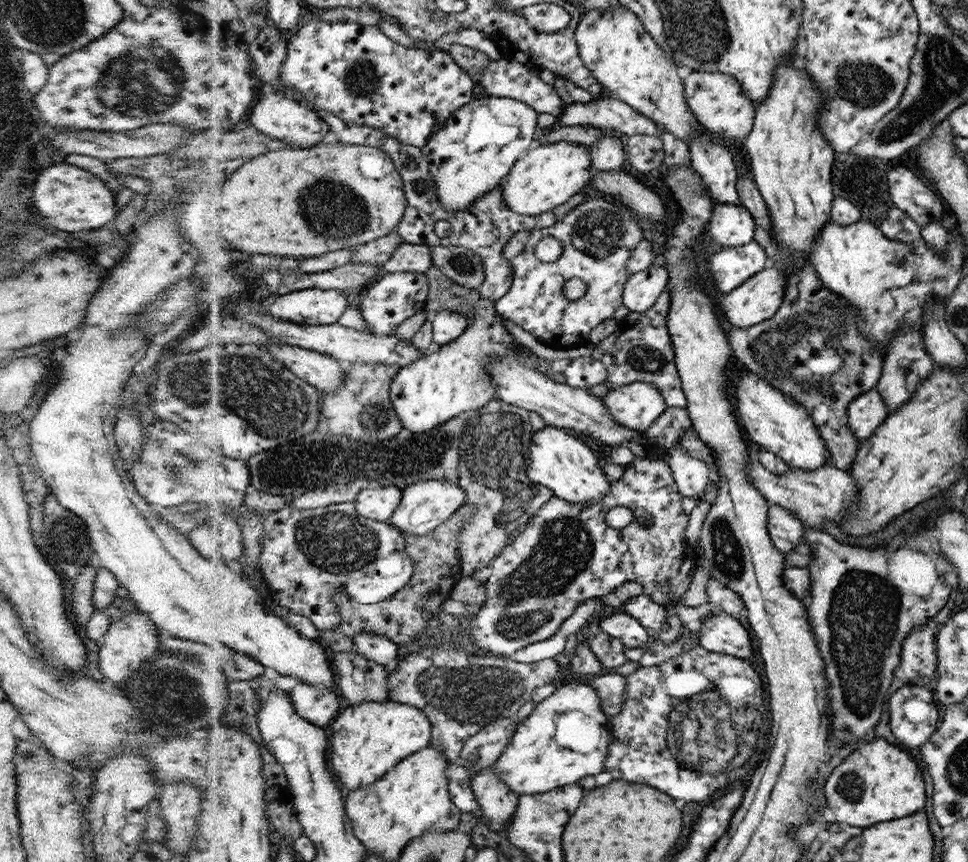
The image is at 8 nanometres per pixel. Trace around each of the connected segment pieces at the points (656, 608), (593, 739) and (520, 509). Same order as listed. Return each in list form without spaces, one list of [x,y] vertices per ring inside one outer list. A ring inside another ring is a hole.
[[[644,593],[624,601],[622,611],[636,618],[652,634],[659,634],[663,629],[668,629],[666,608],[654,603]]]
[[[588,684],[557,686],[551,696],[536,704],[532,713],[518,722],[508,745],[493,764],[494,772],[518,796],[542,794],[576,784],[588,774],[600,774],[609,758],[612,738],[613,724],[601,708],[596,689]]]
[[[493,399],[482,410],[471,411],[468,420],[464,424],[464,431],[460,435],[460,484],[466,494],[463,507],[473,505],[476,511],[466,524],[460,524],[460,556],[461,574],[464,577],[472,575],[474,569],[482,569],[493,562],[504,546],[510,544],[510,534],[522,526],[532,522],[537,512],[554,497],[554,492],[546,488],[546,485],[537,484],[529,476],[530,463],[530,441],[535,431],[529,422],[529,414],[525,408],[507,404],[502,400]]]

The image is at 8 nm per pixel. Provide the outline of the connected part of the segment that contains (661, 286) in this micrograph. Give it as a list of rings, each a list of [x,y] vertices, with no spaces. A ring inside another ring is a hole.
[[[652,264],[646,270],[630,274],[624,290],[624,306],[632,312],[644,312],[654,306],[658,297],[667,288],[669,272]]]

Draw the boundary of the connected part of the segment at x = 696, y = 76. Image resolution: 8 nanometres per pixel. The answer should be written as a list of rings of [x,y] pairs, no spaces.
[[[694,72],[684,78],[685,97],[698,122],[718,136],[744,139],[753,130],[757,108],[741,83],[724,72]]]

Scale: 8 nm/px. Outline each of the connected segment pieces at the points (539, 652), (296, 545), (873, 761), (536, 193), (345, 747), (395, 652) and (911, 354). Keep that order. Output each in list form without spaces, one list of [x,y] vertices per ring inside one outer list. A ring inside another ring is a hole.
[[[570,615],[562,628],[555,632],[554,636],[541,642],[534,642],[534,644],[528,644],[524,648],[514,652],[509,658],[516,660],[522,664],[535,663],[544,659],[552,659],[552,656],[563,653],[564,645],[569,635],[575,635],[576,632],[572,632],[572,615]]]
[[[355,503],[334,504],[326,508],[312,509],[300,509],[287,506],[276,512],[270,512],[264,515],[266,540],[264,540],[264,554],[260,556],[260,564],[262,565],[263,574],[271,591],[271,598],[276,600],[280,605],[291,609],[292,612],[307,616],[320,631],[330,630],[330,628],[339,628],[339,626],[342,625],[342,621],[344,621],[342,612],[340,612],[340,606],[338,606],[338,602],[334,600],[336,591],[345,590],[345,592],[348,592],[348,596],[350,596],[352,601],[373,605],[396,596],[398,592],[400,592],[402,588],[406,588],[406,585],[413,579],[416,564],[408,552],[408,541],[406,540],[406,535],[404,535],[403,530],[398,527],[392,527],[389,521],[382,522],[362,516],[360,512],[358,512]]]
[[[873,738],[868,744],[859,745],[834,768],[825,784],[825,796],[835,827],[850,824],[866,828],[876,822],[904,819],[926,806],[926,788],[916,762],[906,754],[906,748],[898,748],[886,738]]]
[[[562,140],[554,144],[536,144],[519,159],[500,184],[504,204],[522,216],[538,216],[560,207],[580,193],[590,178],[590,150],[584,144]]]
[[[394,700],[350,705],[332,723],[332,728],[331,762],[342,784],[350,792],[378,783],[398,764],[434,742],[433,721],[426,712]]]
[[[362,632],[354,638],[355,650],[386,666],[390,670],[400,670],[400,648],[389,637],[376,635],[376,632]]]
[[[904,326],[894,334],[893,342],[888,348],[882,366],[882,377],[877,383],[878,393],[881,394],[884,402],[888,405],[892,415],[896,410],[908,405],[916,395],[917,389],[930,377],[936,368],[932,357],[926,351],[923,344],[923,336],[918,330],[912,330],[910,326]]]

